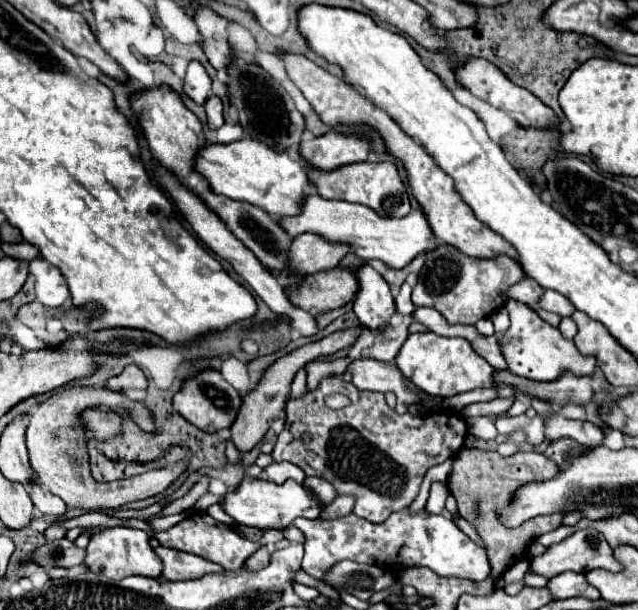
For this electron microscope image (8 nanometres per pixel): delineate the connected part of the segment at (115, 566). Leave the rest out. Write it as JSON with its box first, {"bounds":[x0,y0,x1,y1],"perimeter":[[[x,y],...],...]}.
{"bounds":[85,526,161,580],"perimeter":[[[127,526],[95,530],[89,538],[85,566],[91,572],[105,574],[111,580],[121,580],[131,574],[141,574],[141,576],[159,576],[161,574],[161,560],[155,556],[153,548],[149,546],[149,534],[145,530],[127,528]]]}

